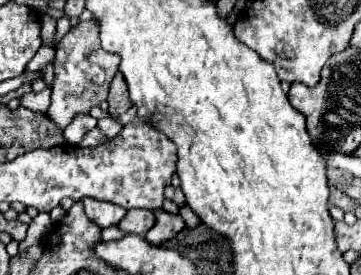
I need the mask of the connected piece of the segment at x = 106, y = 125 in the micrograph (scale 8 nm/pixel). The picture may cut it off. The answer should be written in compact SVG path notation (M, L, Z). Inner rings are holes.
M112 117L100 119L100 121L98 121L98 127L100 127L108 137L114 137L114 135L116 135L116 133L120 133L120 129L122 129L122 127L112 119Z

